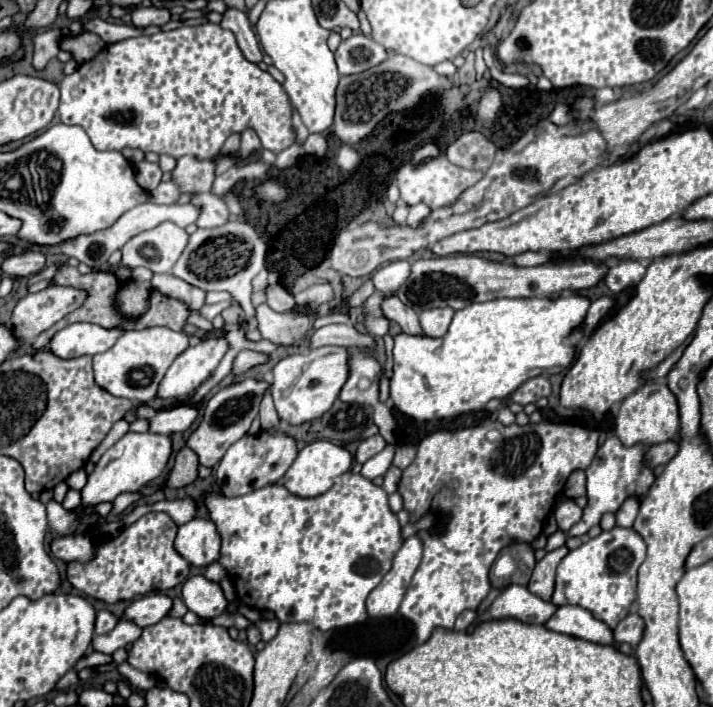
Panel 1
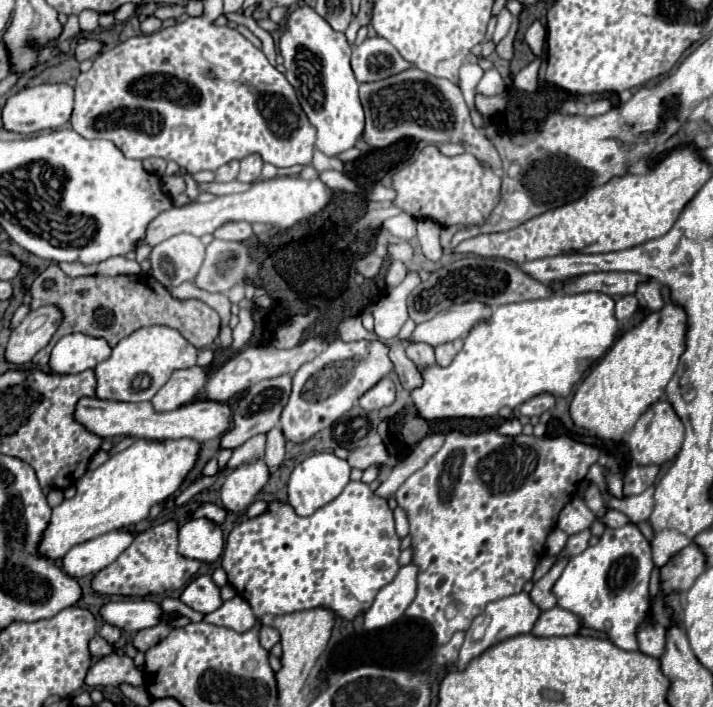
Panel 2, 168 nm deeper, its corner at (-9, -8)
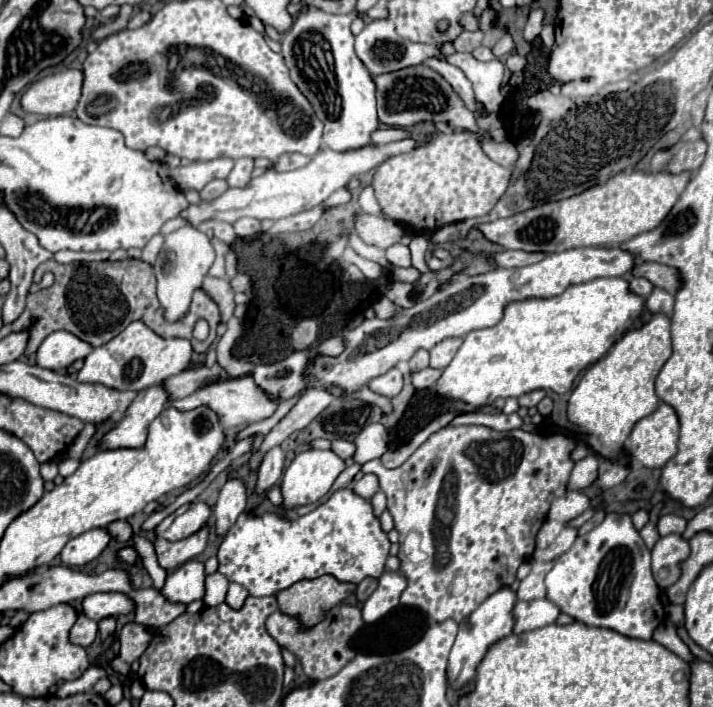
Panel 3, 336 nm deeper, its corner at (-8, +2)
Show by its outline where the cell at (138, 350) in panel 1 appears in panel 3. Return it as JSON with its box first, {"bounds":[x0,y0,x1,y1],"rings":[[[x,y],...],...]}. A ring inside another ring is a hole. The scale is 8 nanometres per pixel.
{"bounds":[77,320,193,392],"rings":[[[135,320],[113,340],[99,348],[93,348],[93,352],[85,358],[77,380],[89,384],[103,384],[115,390],[139,392],[155,382],[163,382],[167,376],[183,372],[189,366],[191,356],[193,348],[187,338],[163,338],[155,330],[147,328],[147,324],[143,324],[141,320]]]}

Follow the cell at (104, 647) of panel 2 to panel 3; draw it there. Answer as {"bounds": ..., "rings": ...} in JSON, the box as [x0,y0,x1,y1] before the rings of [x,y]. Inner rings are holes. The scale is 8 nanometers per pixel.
{"bounds":[71,614,97,648],"rings":[[[79,614],[75,626],[71,628],[71,642],[87,648],[95,638],[97,638],[97,622]]]}

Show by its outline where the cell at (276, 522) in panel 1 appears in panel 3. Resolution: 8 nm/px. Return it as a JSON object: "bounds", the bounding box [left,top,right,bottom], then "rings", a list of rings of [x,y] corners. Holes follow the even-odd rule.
{"bounds":[217,486,391,596],"rings":[[[345,486],[335,490],[323,504],[319,504],[313,512],[287,518],[277,512],[265,512],[261,516],[253,516],[243,512],[239,520],[231,526],[225,534],[217,558],[219,558],[219,572],[227,576],[229,582],[237,582],[249,590],[251,596],[277,596],[281,590],[291,588],[299,580],[315,580],[319,576],[335,576],[339,582],[359,584],[365,578],[379,578],[385,570],[385,562],[389,558],[391,542],[387,532],[383,532],[379,518],[373,514],[373,506],[369,500],[361,498],[353,492],[353,486]]]}

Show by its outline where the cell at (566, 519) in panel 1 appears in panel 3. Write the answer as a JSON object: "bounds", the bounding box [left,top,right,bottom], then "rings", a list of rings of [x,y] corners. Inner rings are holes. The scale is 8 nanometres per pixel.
{"bounds":[549,490,589,524],"rings":[[[569,490],[565,496],[553,500],[551,510],[549,510],[549,520],[567,524],[573,518],[577,518],[579,514],[583,514],[587,508],[589,508],[589,498],[583,492]]]}

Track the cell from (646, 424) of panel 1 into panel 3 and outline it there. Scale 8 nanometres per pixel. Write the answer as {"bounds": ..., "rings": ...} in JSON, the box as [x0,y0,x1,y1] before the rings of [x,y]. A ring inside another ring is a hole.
{"bounds":[629,402,679,468],"rings":[[[661,402],[653,414],[635,424],[629,438],[633,456],[645,468],[661,468],[677,452],[679,418],[669,404]]]}

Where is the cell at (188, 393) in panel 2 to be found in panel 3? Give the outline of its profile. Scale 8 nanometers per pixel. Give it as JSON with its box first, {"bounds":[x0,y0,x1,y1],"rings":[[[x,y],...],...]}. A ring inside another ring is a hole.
{"bounds":[101,382,167,448],"rings":[[[163,382],[153,384],[137,394],[135,402],[121,416],[117,426],[105,434],[101,448],[139,448],[145,444],[147,426],[167,402],[167,392],[163,392]]]}

